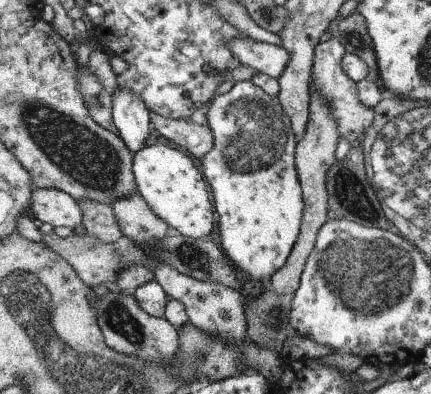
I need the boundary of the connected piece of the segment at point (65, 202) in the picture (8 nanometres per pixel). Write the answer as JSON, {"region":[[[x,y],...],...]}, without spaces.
{"region":[[[36,188],[32,193],[31,217],[38,224],[49,223],[54,228],[83,225],[83,212],[68,193],[53,188]]]}

